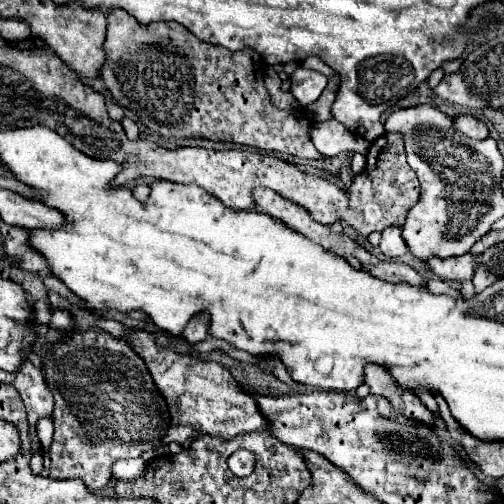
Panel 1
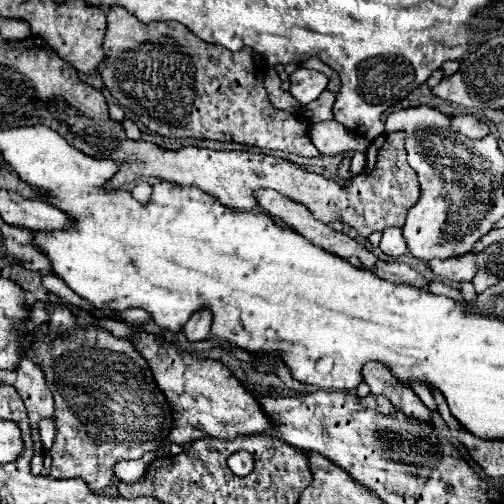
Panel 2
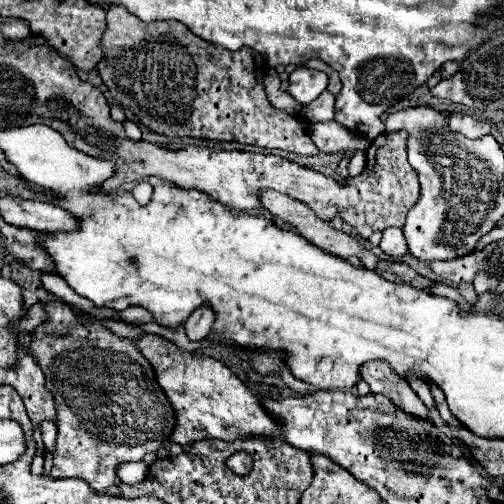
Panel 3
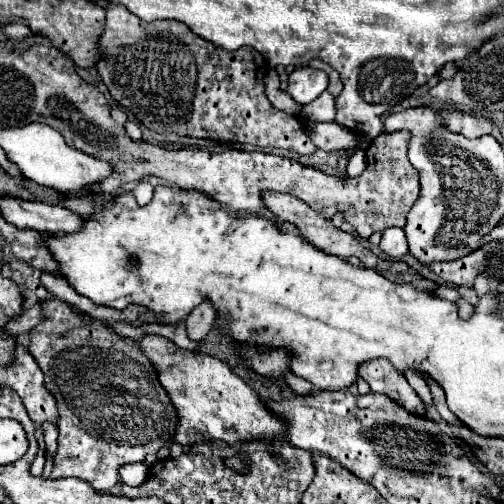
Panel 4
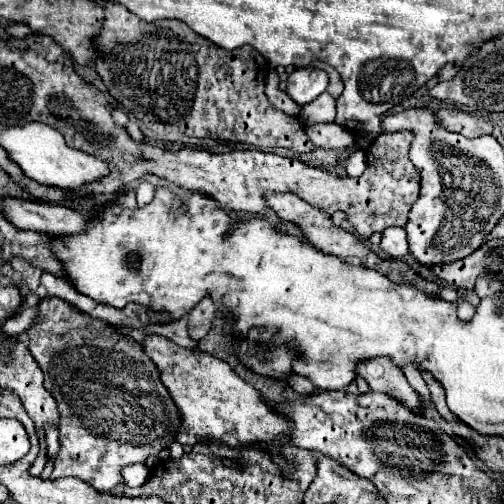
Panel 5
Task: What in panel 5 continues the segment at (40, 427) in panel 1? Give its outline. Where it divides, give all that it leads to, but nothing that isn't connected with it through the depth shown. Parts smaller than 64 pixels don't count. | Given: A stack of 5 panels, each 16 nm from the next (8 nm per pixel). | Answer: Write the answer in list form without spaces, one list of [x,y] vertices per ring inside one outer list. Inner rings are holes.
[[[52,424],[46,426],[46,446],[48,446],[48,456],[56,458],[56,454],[58,454],[58,428],[54,428]]]

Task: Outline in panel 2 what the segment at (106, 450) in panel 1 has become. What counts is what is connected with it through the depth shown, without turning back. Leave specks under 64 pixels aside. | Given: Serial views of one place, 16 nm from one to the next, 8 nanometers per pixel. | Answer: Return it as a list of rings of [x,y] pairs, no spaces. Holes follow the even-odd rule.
[[[48,304],[48,312],[50,324],[38,328],[32,352],[40,358],[40,368],[46,376],[46,384],[54,394],[56,402],[54,416],[56,436],[50,450],[52,456],[50,478],[82,478],[90,490],[102,490],[116,480],[112,466],[118,460],[142,458],[144,452],[160,448],[160,444],[164,442],[166,434],[172,428],[172,412],[164,394],[158,390],[146,360],[136,352],[136,348],[126,338],[116,338],[98,326],[88,326],[86,330],[80,328],[74,322],[76,318],[68,308]],[[48,330],[58,332],[60,338],[48,340],[42,334]]]

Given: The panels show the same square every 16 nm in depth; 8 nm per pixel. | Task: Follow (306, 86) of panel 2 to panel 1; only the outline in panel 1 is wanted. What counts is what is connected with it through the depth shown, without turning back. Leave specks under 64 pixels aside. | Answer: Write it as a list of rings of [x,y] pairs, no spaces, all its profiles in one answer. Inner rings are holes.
[[[298,68],[292,76],[292,96],[300,102],[300,106],[308,106],[312,102],[316,102],[322,94],[322,90],[326,88],[326,76],[316,72],[316,70],[306,70],[306,68]]]

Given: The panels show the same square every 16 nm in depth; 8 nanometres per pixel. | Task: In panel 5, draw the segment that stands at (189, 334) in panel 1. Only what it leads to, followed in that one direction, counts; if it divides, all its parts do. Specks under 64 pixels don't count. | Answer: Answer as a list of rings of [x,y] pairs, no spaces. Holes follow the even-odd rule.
[[[208,296],[188,314],[188,334],[192,340],[202,340],[214,320],[214,304],[208,300]]]

